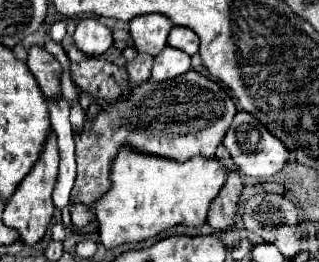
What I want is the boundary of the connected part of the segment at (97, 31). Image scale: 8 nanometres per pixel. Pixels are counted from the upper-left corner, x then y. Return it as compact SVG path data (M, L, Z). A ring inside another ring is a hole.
M95 18L79 20L73 38L75 46L87 56L101 56L113 44L111 30L101 22L97 22Z

